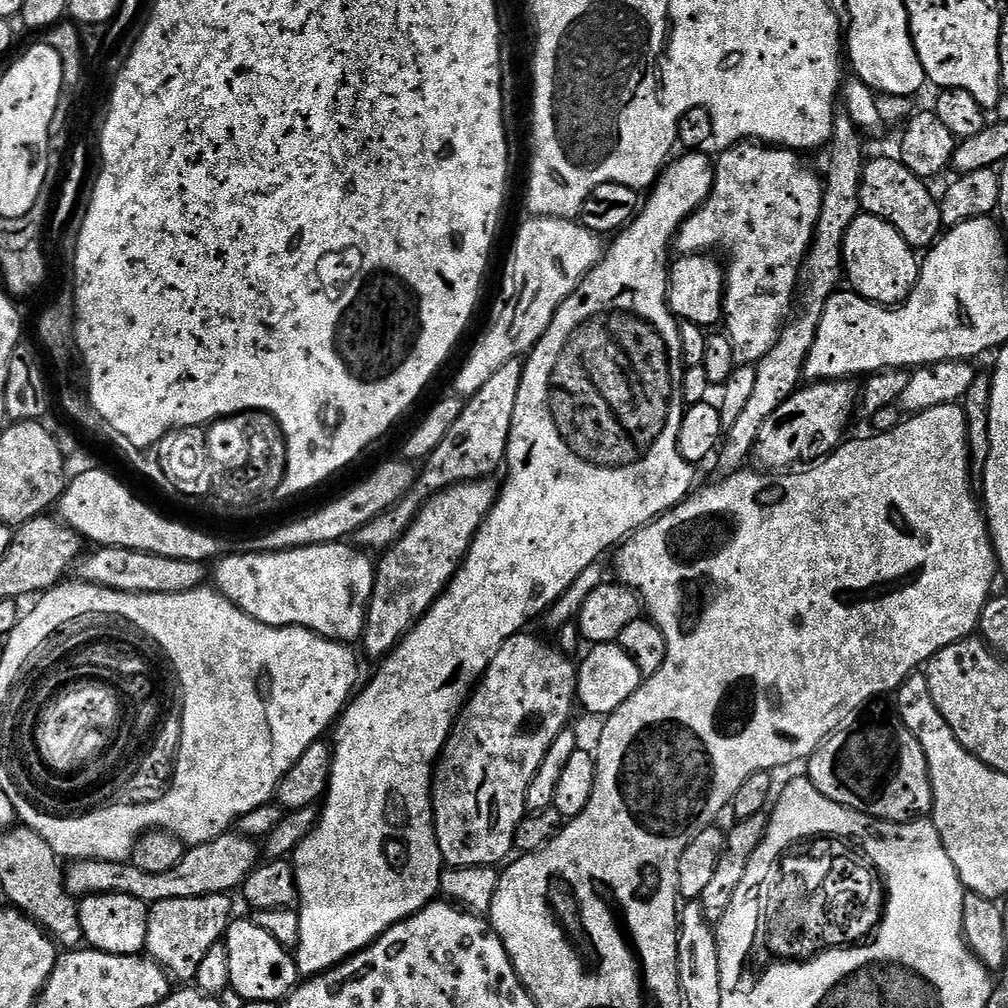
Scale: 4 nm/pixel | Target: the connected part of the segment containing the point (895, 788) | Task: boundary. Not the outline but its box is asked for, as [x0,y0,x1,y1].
[806,707,932,822]

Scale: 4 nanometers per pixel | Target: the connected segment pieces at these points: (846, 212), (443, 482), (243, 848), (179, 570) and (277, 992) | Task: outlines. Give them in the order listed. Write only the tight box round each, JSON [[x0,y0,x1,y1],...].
[[715,110,866,477],[414,359,524,497],[64,834,262,906],[79,547,205,594],[226,918,301,1004]]

